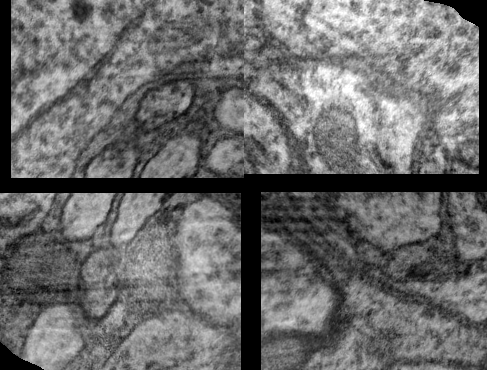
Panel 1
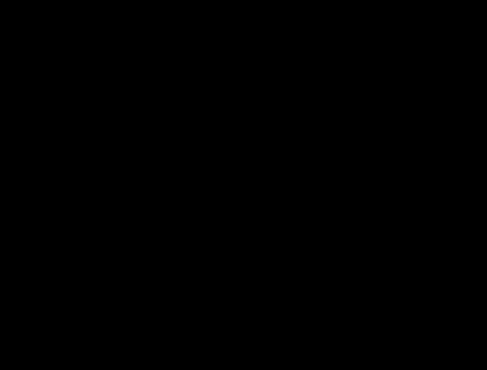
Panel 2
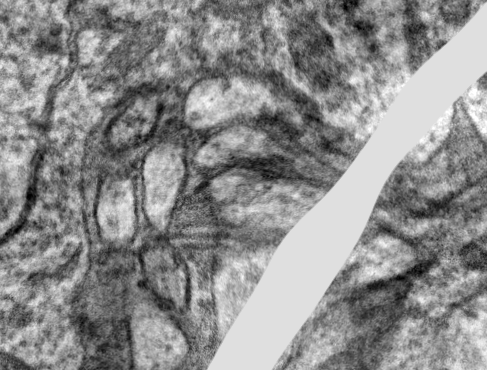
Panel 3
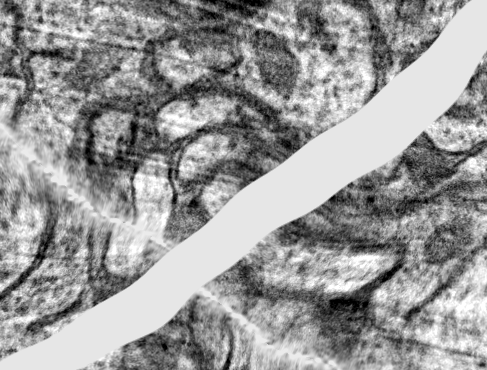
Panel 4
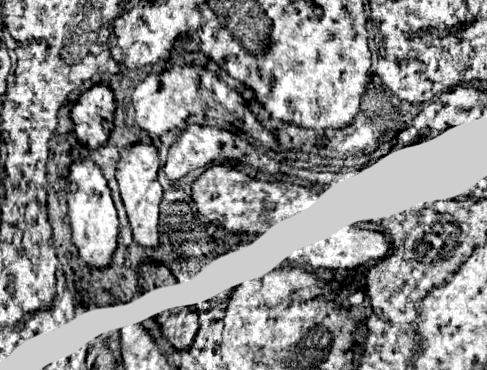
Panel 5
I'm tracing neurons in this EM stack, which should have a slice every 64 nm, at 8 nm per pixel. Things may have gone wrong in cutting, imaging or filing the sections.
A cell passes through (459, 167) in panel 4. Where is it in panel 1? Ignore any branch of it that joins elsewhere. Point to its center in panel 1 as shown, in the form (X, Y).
(480, 297)

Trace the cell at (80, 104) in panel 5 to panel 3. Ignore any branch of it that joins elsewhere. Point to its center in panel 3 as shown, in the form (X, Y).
(127, 131)

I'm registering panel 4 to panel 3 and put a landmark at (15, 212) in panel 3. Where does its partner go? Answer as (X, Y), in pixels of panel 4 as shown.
(16, 274)

